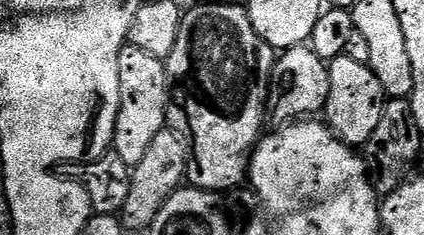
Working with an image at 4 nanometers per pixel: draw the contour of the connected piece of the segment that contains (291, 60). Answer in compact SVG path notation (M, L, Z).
M311 46L289 47L275 56L272 74L268 80L267 114L276 125L287 125L323 112L330 97L330 73L325 56L319 50L311 51Z

